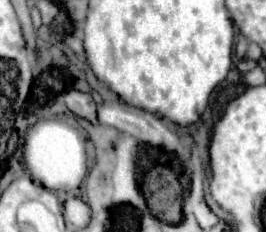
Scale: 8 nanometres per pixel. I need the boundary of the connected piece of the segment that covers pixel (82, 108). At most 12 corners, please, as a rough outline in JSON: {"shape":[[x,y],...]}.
{"shape":[[88,93],[64,95],[74,115],[98,123],[96,101]]}

